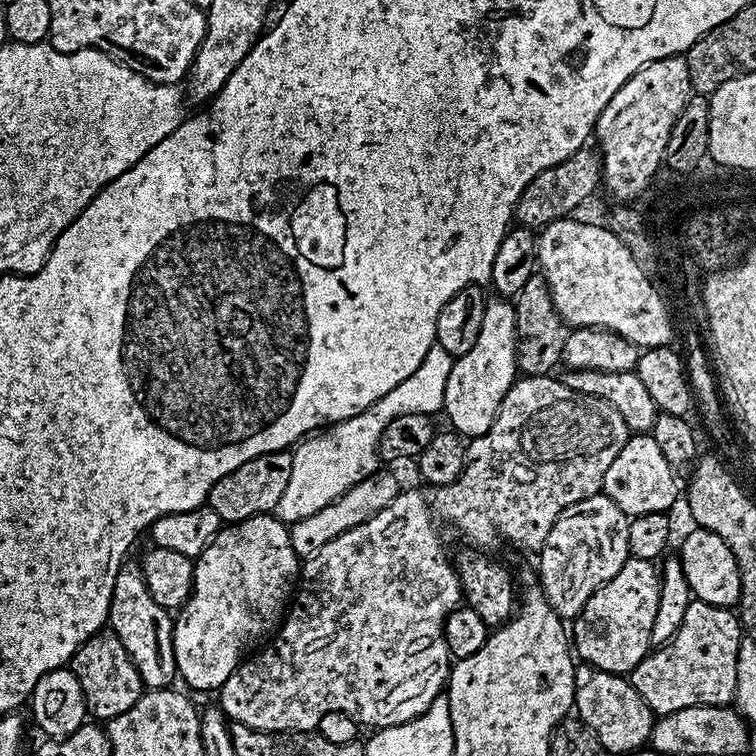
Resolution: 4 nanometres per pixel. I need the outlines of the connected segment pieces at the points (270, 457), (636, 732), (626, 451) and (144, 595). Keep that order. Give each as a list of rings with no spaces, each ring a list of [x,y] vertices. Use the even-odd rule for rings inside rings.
[[[267,452],[242,466],[238,470],[230,470],[210,490],[206,501],[207,507],[218,514],[221,522],[237,524],[240,520],[245,520],[251,516],[267,516],[275,513],[278,502],[282,498],[282,493],[286,491],[286,486],[290,482],[290,470],[292,469],[292,452]]]
[[[595,670],[577,671],[575,715],[580,717],[594,734],[598,734],[598,742],[609,754],[616,752],[632,752],[649,743],[652,738],[654,713],[652,707],[634,690],[631,679],[614,672],[597,672]]]
[[[650,434],[629,435],[626,446],[618,450],[618,458],[610,462],[606,470],[606,478],[602,489],[603,495],[608,496],[631,518],[642,514],[668,512],[676,500],[677,473],[673,472],[670,462],[662,455],[658,442]]]
[[[125,562],[118,570],[118,578],[114,582],[107,627],[120,639],[122,646],[126,646],[126,654],[130,654],[130,662],[134,662],[145,689],[167,688],[173,683],[172,679],[177,679],[172,641],[173,623],[173,613],[158,606],[158,602],[150,598],[150,590],[140,572],[139,563]]]

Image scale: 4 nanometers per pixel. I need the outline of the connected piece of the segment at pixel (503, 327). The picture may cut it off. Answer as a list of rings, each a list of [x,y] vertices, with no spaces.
[[[488,286],[484,288],[484,317],[482,318],[482,330],[478,330],[478,338],[470,350],[463,352],[461,356],[455,357],[452,362],[452,369],[446,378],[444,387],[443,415],[448,415],[448,420],[453,429],[465,438],[481,436],[490,430],[506,394],[511,390],[512,385],[518,379],[516,359],[520,353],[518,346],[518,330],[520,329],[520,315],[516,305],[517,297],[507,293],[502,288]]]

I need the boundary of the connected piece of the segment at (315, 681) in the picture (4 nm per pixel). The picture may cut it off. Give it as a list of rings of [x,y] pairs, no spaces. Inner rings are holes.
[[[401,490],[385,508],[378,510],[378,514],[338,534],[333,540],[326,542],[326,546],[322,546],[313,556],[303,561],[298,587],[291,597],[286,619],[278,628],[280,636],[273,635],[259,649],[261,652],[253,660],[245,659],[234,670],[234,674],[226,678],[226,682],[218,690],[218,706],[229,721],[263,732],[310,732],[319,729],[322,714],[331,712],[345,712],[361,725],[373,724],[371,727],[376,730],[410,722],[424,713],[430,702],[434,702],[434,698],[445,691],[450,671],[450,653],[444,637],[444,619],[458,607],[461,600],[460,579],[450,556],[444,553],[444,544],[440,541],[440,532],[436,529],[435,522],[432,521],[432,508],[428,505],[427,498],[420,492]]]

